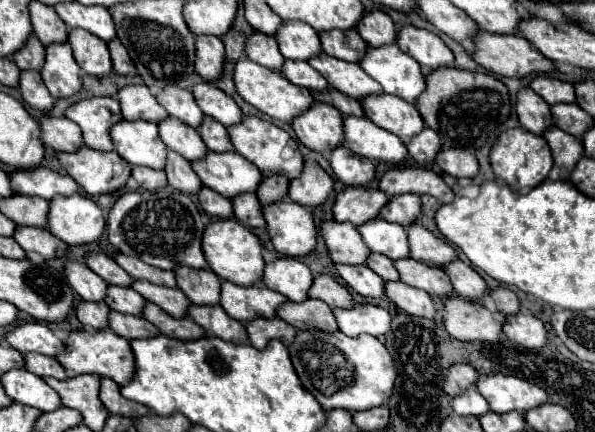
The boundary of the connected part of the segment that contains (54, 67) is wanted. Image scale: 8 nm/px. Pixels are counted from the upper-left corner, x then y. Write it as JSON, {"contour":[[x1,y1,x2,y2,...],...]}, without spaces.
{"contour":[[55,42,45,46,45,64,41,78,53,98,73,96,81,90,81,68,73,58,67,42]]}

